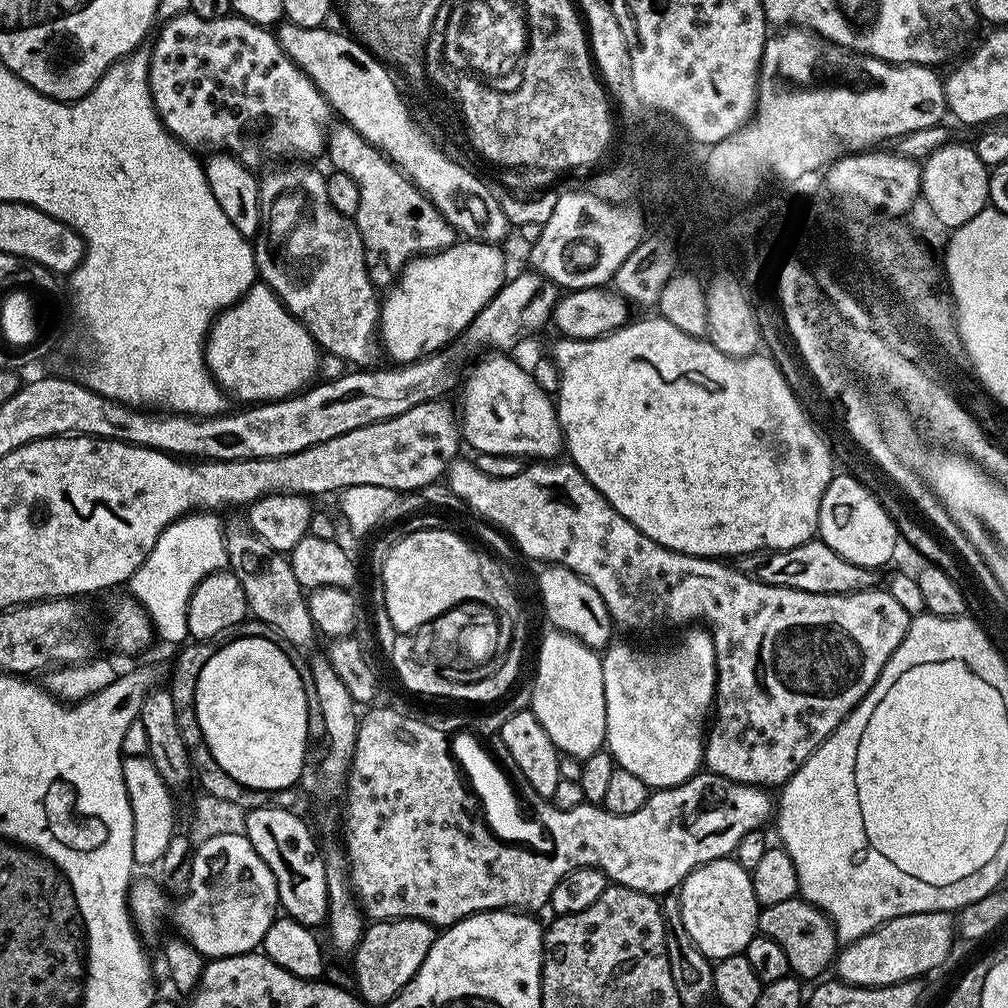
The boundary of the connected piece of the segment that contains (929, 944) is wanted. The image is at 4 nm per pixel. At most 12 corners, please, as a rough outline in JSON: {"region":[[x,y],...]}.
{"region":[[951,912],[902,914],[845,943],[854,987],[919,980],[957,943]]}

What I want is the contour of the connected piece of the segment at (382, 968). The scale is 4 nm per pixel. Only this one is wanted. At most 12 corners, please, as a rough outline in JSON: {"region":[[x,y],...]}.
{"region":[[414,918],[369,923],[351,957],[365,1005],[388,1005],[437,935]]}

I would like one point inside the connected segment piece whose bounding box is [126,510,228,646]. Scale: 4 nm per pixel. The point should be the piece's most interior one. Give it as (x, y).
(191, 548)

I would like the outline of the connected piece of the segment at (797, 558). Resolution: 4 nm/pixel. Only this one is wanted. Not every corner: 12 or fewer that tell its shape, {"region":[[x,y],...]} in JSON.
{"region":[[813,538],[749,552],[740,571],[763,584],[827,596],[862,592],[877,573]]}

